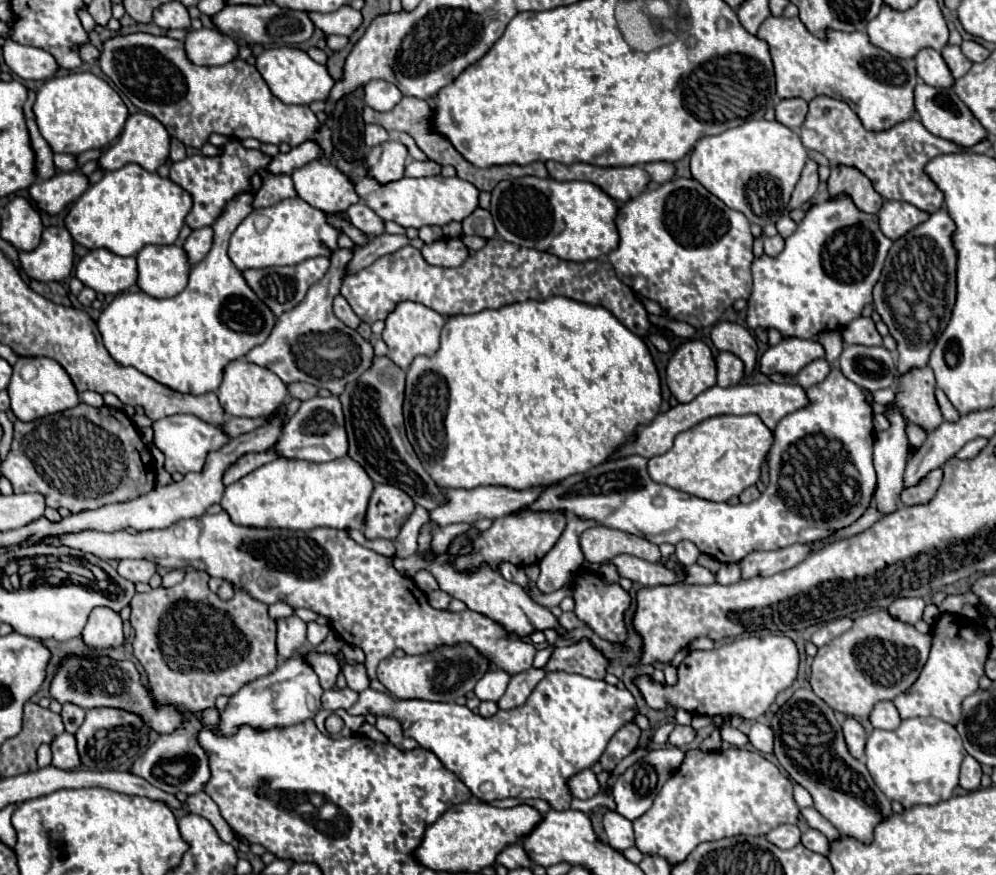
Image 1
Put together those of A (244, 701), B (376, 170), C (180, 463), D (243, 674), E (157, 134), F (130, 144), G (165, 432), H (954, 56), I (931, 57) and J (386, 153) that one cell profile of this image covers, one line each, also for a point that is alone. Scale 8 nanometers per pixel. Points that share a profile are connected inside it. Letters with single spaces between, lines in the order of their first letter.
A
B J
C G
D
E F
H
I

